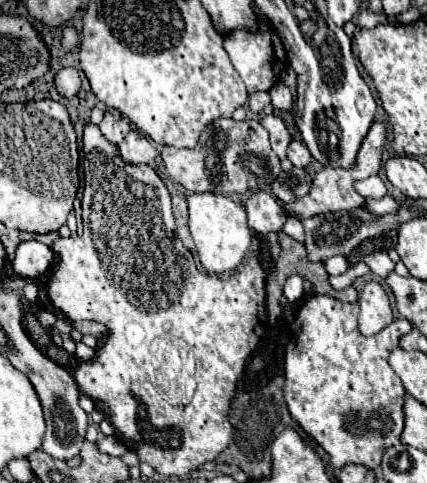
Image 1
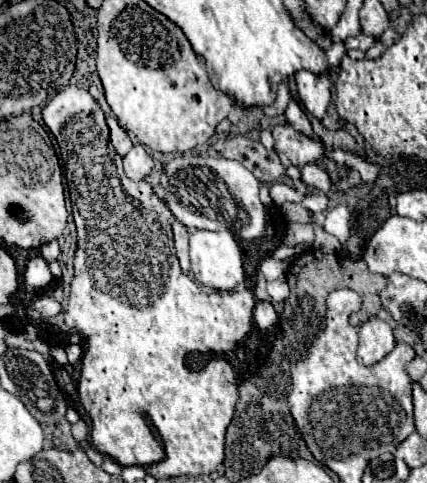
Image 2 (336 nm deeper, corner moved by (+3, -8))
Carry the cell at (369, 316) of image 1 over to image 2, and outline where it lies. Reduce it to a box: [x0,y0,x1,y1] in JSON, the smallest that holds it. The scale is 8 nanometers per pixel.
[357,318,395,366]

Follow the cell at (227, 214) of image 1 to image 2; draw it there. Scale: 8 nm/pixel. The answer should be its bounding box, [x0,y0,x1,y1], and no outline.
[191,230,245,290]

